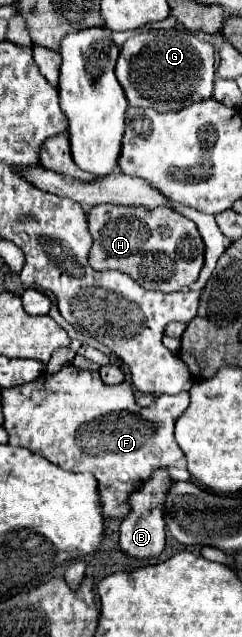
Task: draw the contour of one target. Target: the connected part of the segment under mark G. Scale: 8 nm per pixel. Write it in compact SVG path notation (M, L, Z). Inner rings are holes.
M146 30L140 34L134 34L132 38L128 38L122 46L122 54L118 56L118 64L116 64L116 78L120 82L120 86L124 88L126 100L130 106L138 106L138 108L154 108L156 112L172 112L172 110L182 110L188 108L190 104L196 102L204 102L208 98L212 98L212 90L214 90L214 48L210 42L202 42L196 38L194 32L190 30Z

